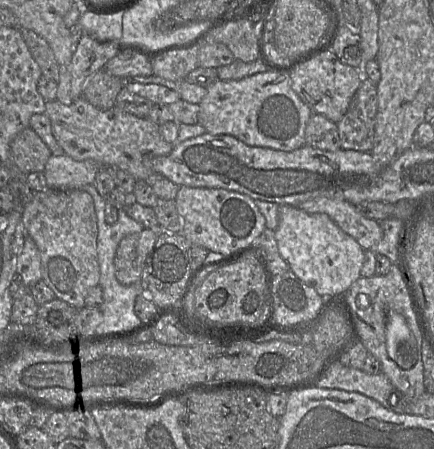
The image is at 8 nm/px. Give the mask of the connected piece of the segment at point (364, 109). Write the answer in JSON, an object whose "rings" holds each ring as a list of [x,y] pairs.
{"rings":[[[363,76],[346,113],[336,123],[340,149],[371,151],[377,106],[377,85]]]}

